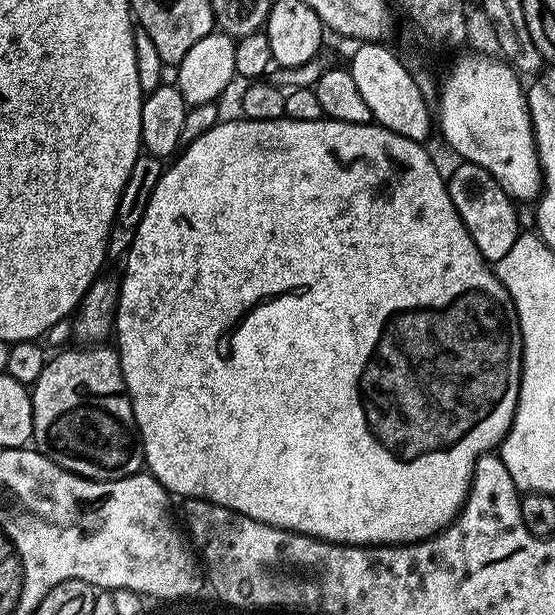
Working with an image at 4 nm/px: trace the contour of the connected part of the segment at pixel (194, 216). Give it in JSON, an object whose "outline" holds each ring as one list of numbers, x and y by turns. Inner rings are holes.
{"outline":[[224,119,224,120,221,120,221,121,220,121,220,122,219,122,219,123,217,123,217,124,216,124,216,125,215,125,215,126,213,126,213,127,212,127,212,128,211,128,211,129,208,129,208,130,206,130,206,132,205,132,205,133,203,133,203,134,201,134,201,136,200,136,200,137,194,137,194,138,191,138,191,140,189,140,189,141,188,141,188,142,187,142,187,145,188,145,188,150,186,150,186,149,187,149,187,145,186,145,186,148,185,148,185,149,184,149,184,150,183,150,183,152,181,152,181,153,180,153,180,154,179,154,179,156,177,156,177,157,176,157,176,158,175,158,175,161,176,161,176,160,177,160,177,161,176,161,176,165,171,165,171,164,169,164,169,165,168,165,168,166,167,166,167,168,165,168,165,171,164,171,164,174,163,174,163,175,162,175,162,176,161,176,161,177,160,177,160,178,159,178,159,179,158,179,158,183,157,183,157,184,156,184,156,186,155,186,155,187,154,187,154,191,153,191,153,192,152,192,152,194,151,194,151,195,150,195,150,203,146,203,146,211,145,211,145,212,144,212,144,214,143,214,143,215,142,215,142,219,141,219,141,220,140,220,140,226,139,226,139,227,138,227,138,228,136,228,136,231,135,231,135,233,133,233,133,234,132,234,132,243,131,243,131,245,129,245,129,246,128,246,128,248,127,248,127,250,126,250,126,256,125,256,125,257,124,257,124,258,123,258,123,260,124,260,124,259,125,259,125,261,124,261,124,277,123,277,123,276,121,276,121,277,120,277,120,278,119,278,119,283,120,283,120,296,119,296,119,298,118,298,118,300,117,300,117,302,116,302,116,323,115,323,115,326,114,326,114,345,115,345,115,348,116,348,116,349,117,349,117,350,118,350,118,352,119,352,119,355,120,355,120,366,121,366,121,367,122,367,122,375,123,375,123,376,124,376,124,387,125,387,125,390,126,390,126,392,127,392,127,394,128,394,128,397,129,397,129,399,130,399,130,400,131,400,131,401,132,401,132,414,133,414,133,415,134,415,134,419,135,419,135,420,136,420,136,431,137,431,137,433,139,433,139,435,140,435,140,443,141,443,141,446,142,446,142,448,143,448,143,450,144,450,144,465,145,465,145,466,146,466,146,469,147,469,147,472,148,472,148,473,149,473,149,474,151,474,151,476,153,476,153,477,155,477,155,478,156,478,156,480,157,480,157,481,159,481,159,482,160,482,160,484,161,484,161,485,163,485,163,486,164,486,164,488,165,488,165,489,167,489,167,490,168,490,168,492,169,492,169,494,172,494,172,495,175,495,175,496,176,496,176,493,177,493,177,495,178,495,178,496,180,496,180,499,195,499,195,500,198,500,198,501,212,501,212,502,213,502,213,503,214,503,214,504,216,504,216,505,221,505,221,506,222,506,222,507,226,507,226,508,227,508,227,509,233,509,233,510,234,510,234,512,235,512,235,513,241,513,241,514,242,514,242,515,246,515,246,516,247,516,247,517,249,517,249,518,250,518,250,519,254,519,254,520,255,520,255,521,261,521,261,522,262,522,262,523,266,523,266,524,267,524,267,525,273,525,273,526,274,526,274,527,275,527,275,528,276,528,276,529,289,529,289,530,290,530,290,531,291,531,291,533,304,533,304,534,306,534,306,535,307,535,307,537,314,537,314,538,316,538,316,540,317,540,317,541,330,541,330,542,332,542,332,544,334,544,334,545,363,545,363,546,365,546,365,547,375,547,375,546,378,546,378,545,410,545,410,544,413,544,413,543,415,543,415,542,418,542,418,541,427,541,427,540,428,540,428,538,429,538,429,537,435,537,435,536,436,536,436,535,437,535,437,534,440,534,440,533,442,533,442,532,444,532,444,530,445,530,445,529,447,529,447,528,448,528,448,526,449,526,449,525,451,525,451,524,452,524,452,522,453,522,453,521,455,521,455,520,457,520,457,517,458,517,458,514,459,514,459,512,460,512,460,510,461,510,461,509,463,509,463,508,464,508,464,500,466,500,466,498,467,498,467,497,468,497,468,491,469,491,469,489,471,489,471,487,472,487,472,474,473,474,473,473,475,473,475,472,476,472,476,464,477,464,477,463,478,463,478,459,479,459,479,458,480,458,480,457,482,457,482,456,485,456,485,455,488,455,488,454,491,454,491,453,492,453,492,452,493,452,493,450,495,450,495,449,496,449,496,448,497,448,497,446,499,446,499,445,500,445,500,444,501,444,501,442,503,442,503,440,504,440,504,438,505,438,505,437,507,437,507,436,508,436,508,429,509,429,509,428,511,428,511,426,512,426,512,420,514,420,514,418,516,418,516,404,517,404,517,403,518,403,518,399,519,399,519,398,520,398,520,376,521,376,521,375,522,375,522,373,523,373,523,371,524,371,524,339,523,339,523,337,522,337,522,335,521,335,521,334,520,334,520,319,519,319,519,317,518,317,518,311,517,311,517,310,516,310,516,304,514,304,514,303,513,303,513,301,512,301,512,297,511,297,511,295,509,295,509,294,508,294,508,291,507,291,507,289,506,289,506,287,505,287,505,286,504,286,504,284,503,284,503,282,501,282,501,281,500,281,500,280,499,280,499,278,497,278,497,277,496,277,496,274,495,274,495,272,494,272,494,269,493,269,493,266,492,266,492,265,491,265,491,264,489,264,489,262,487,262,487,261,485,261,485,260,484,260,484,256,482,256,482,254,481,254,481,253,480,253,480,252,479,252,479,251,478,251,478,247,477,247,477,246,476,246,476,244,475,244,475,243,474,243,474,239,470,239,470,231,466,231,466,227,465,227,465,226,464,226,464,224,463,224,463,223,462,223,462,219,461,219,461,218,460,218,460,216,459,216,459,215,458,215,458,211,457,211,457,210,456,210,456,208,455,208,455,207,454,207,454,203,453,203,453,202,452,202,452,200,451,200,451,199,450,199,450,195,449,195,449,194,448,194,448,182,447,182,447,180,446,180,446,177,445,177,445,174,444,174,444,173,443,173,443,172,442,172,442,173,441,173,441,174,440,174,440,169,439,169,439,167,438,167,438,166,436,166,436,165,435,165,435,163,434,163,434,162,432,162,432,157,431,157,431,155,430,155,430,154,428,154,428,153,427,153,427,151,426,151,426,150,424,150,424,148,425,148,425,146,424,146,424,145,423,145,423,144,421,144,421,142,418,142,418,141,411,141,411,140,410,140,410,139,406,139,406,138,405,138,405,137,403,137,403,136,402,136,402,135,398,135,398,134,397,134,397,133,395,133,395,132,394,132,394,131,390,131,390,130,389,130,389,129,383,129,383,128,382,128,382,127,381,127,381,126,380,126,380,125,377,125,377,124,375,124,375,123,369,123,369,124,367,124,367,125,359,125,359,124,358,124,358,123,342,123,342,122,341,122,341,121,330,121,330,120,327,120,327,119,321,119,321,120,319,120,319,121,290,121,290,120,287,120,287,119,281,119,281,120,278,120,278,121,250,121,250,120,247,120,247,119,239,119,239,120,240,120,240,121,225,121,225,119]]}

